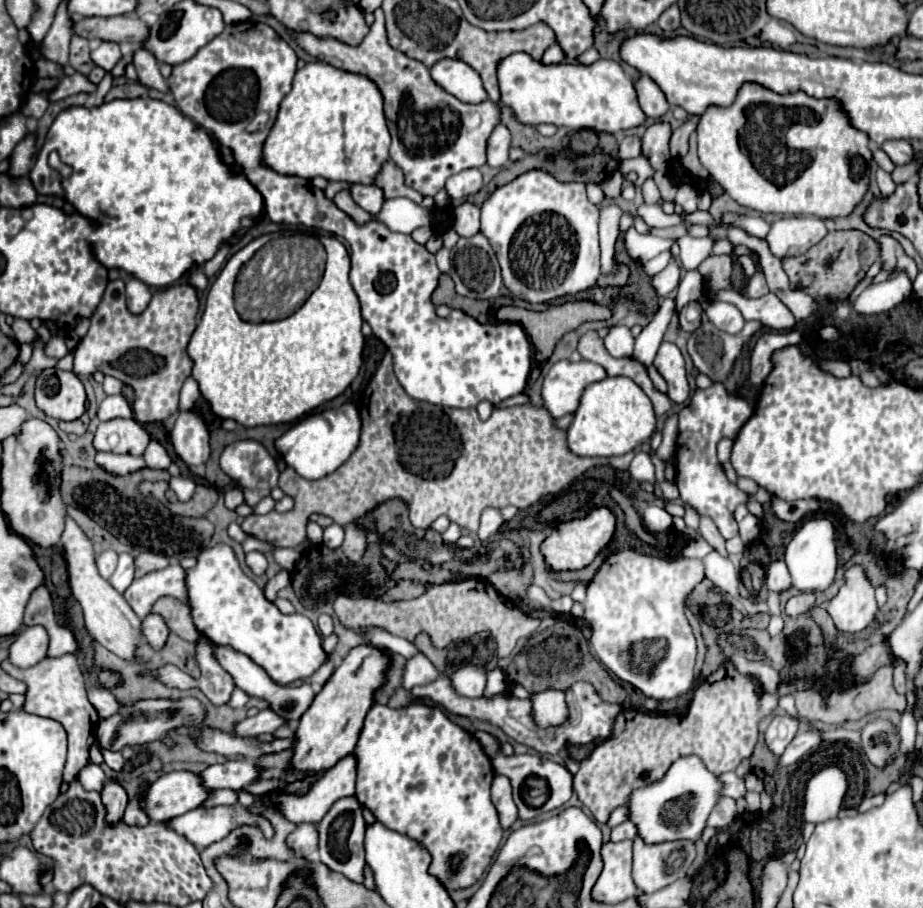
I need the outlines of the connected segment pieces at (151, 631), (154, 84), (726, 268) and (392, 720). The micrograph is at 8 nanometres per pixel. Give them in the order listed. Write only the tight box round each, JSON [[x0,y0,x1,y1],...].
[[142,614,168,648],[132,48,168,92],[698,256,730,290],[354,704,502,892]]

